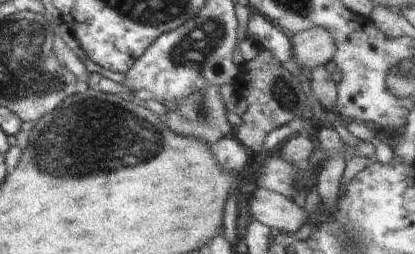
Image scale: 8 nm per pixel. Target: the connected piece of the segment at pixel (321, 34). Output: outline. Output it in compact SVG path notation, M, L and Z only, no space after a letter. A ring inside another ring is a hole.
M312 27L307 31L290 36L294 59L300 68L314 68L326 65L332 60L336 43L328 29Z

